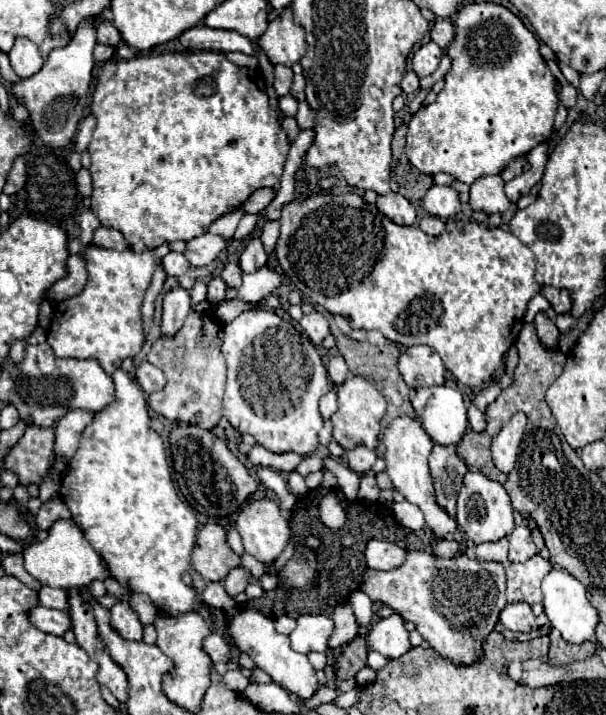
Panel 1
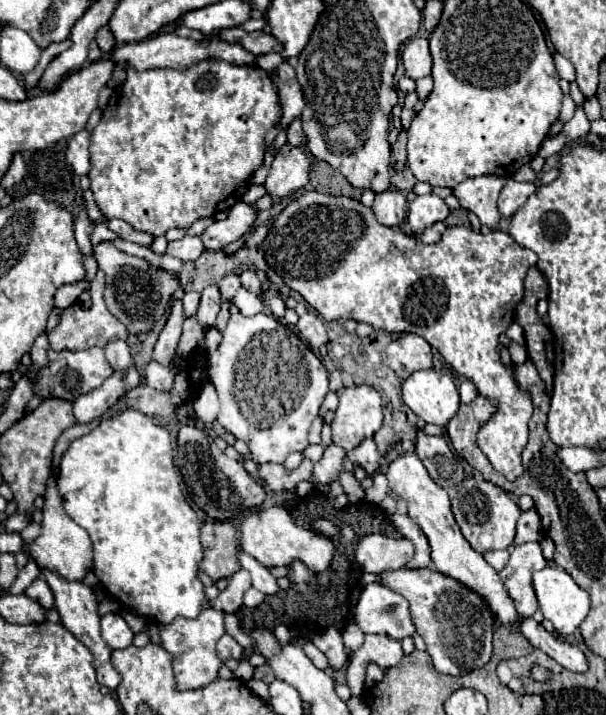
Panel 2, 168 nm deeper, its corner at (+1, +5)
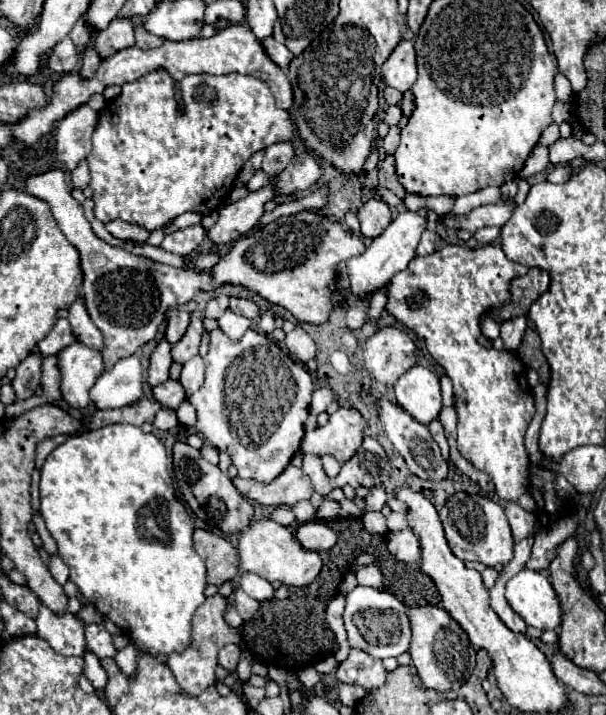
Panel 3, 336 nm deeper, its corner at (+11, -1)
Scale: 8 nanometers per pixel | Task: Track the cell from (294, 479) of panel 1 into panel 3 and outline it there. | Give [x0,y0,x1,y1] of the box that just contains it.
[293,501,317,523]

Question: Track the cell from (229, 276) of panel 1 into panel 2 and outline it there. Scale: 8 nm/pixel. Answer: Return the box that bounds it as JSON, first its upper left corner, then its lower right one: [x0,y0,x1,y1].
[219,275,241,301]

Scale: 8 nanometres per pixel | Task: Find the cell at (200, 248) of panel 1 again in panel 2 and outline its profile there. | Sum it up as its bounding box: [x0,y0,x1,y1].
[203,201,259,249]

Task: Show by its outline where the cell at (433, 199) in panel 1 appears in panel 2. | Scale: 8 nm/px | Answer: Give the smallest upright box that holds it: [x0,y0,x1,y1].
[407,193,449,239]

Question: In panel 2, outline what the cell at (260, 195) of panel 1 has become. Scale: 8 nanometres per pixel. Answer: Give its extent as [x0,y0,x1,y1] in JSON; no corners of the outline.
[265,143,311,199]

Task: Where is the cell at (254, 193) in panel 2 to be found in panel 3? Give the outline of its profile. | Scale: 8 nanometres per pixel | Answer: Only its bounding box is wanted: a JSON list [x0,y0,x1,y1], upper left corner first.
[247,169,271,191]

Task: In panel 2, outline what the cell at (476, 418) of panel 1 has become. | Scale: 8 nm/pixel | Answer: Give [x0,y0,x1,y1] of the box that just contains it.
[459,379,477,403]

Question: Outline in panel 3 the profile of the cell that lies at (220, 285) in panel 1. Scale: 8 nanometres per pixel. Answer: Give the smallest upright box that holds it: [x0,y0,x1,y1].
[171,311,205,363]

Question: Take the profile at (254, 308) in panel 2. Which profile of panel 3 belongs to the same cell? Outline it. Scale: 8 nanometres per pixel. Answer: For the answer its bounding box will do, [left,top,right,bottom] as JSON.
[219,311,251,341]

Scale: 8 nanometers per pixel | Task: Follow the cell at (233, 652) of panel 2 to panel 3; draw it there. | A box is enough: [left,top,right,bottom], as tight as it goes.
[219,645,241,673]

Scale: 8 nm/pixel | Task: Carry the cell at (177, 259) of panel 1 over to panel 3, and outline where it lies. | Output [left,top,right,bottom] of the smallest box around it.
[161,223,205,257]

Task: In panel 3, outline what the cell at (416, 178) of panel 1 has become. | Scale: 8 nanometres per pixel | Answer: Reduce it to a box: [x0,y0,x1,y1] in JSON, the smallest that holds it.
[379,155,407,197]

